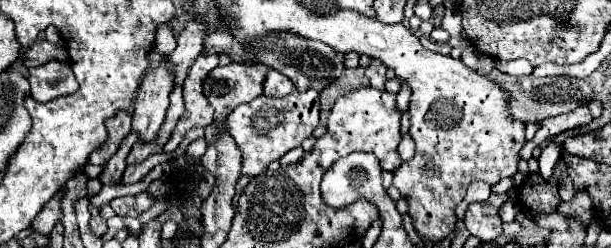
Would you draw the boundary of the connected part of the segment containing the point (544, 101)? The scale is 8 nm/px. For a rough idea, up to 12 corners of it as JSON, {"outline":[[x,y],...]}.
{"outline":[[473,45],[461,61],[503,85],[511,115],[563,115],[595,99],[577,77],[509,77]]}

